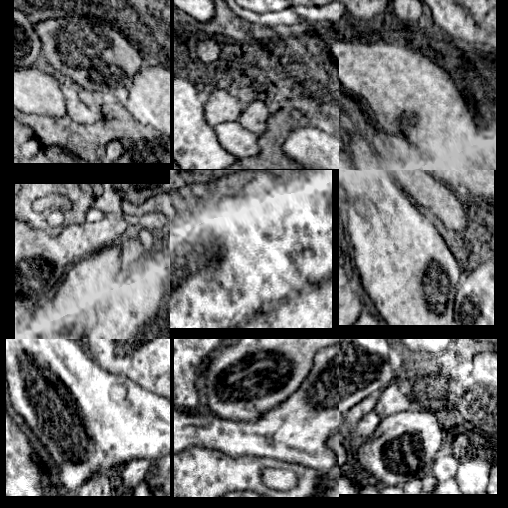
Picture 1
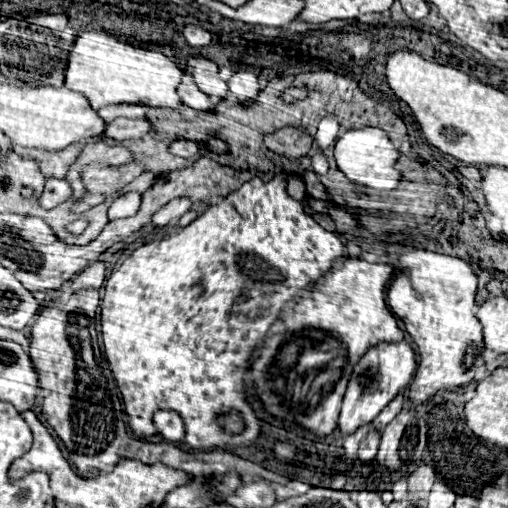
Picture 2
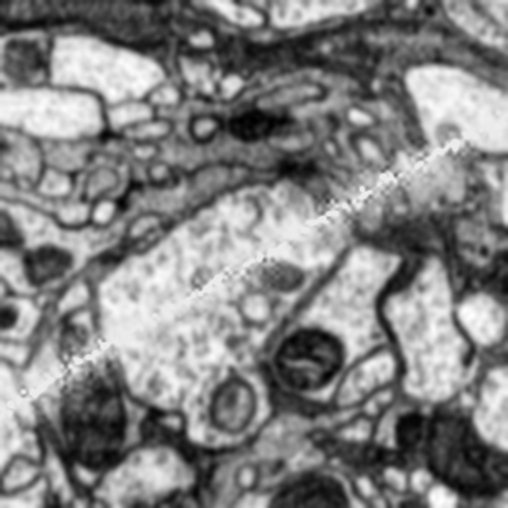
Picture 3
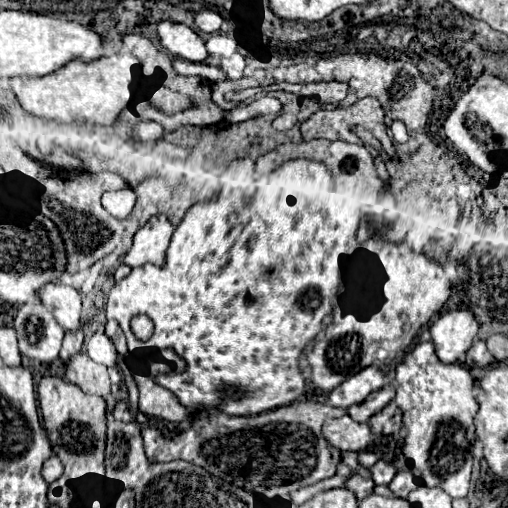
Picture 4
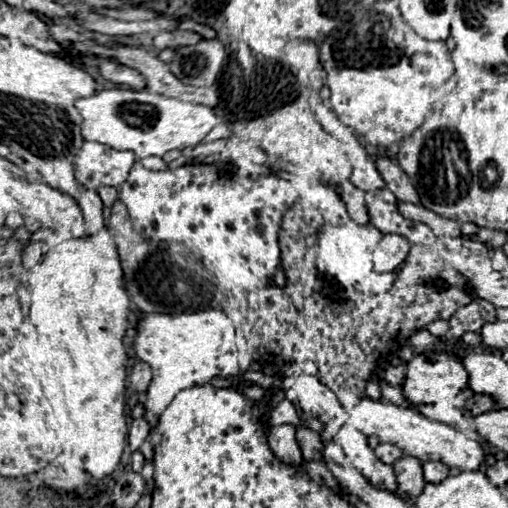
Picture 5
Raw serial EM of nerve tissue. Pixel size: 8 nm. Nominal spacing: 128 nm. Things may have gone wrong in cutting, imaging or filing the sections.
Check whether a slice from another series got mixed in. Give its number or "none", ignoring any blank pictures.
5

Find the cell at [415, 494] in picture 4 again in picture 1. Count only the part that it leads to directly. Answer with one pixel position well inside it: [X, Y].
[473, 476]

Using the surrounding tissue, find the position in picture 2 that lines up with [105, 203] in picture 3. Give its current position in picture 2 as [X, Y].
[126, 197]

